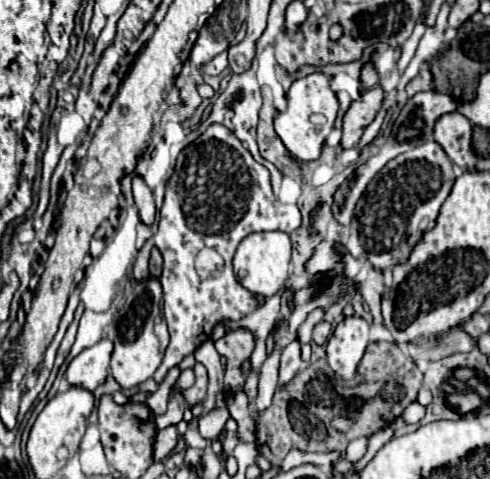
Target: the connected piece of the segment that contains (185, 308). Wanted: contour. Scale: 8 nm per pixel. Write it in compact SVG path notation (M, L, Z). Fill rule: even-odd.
M218 123L212 125L204 135L200 135L178 155L176 171L166 183L158 231L138 251L134 263L134 281L146 281L152 247L158 247L158 251L164 257L160 285L164 291L164 317L170 329L170 345L166 349L162 365L154 373L154 381L158 385L164 381L166 373L172 367L176 367L186 355L194 353L202 341L210 339L212 329L218 321L238 321L258 307L254 295L248 289L244 289L232 273L232 257L238 243L248 233L292 233L298 227L298 207L282 205L274 197L268 169L256 163L250 151L226 127ZM204 247L214 247L224 259L222 273L218 277L210 277L210 281L202 281L194 269L194 259L198 251Z

